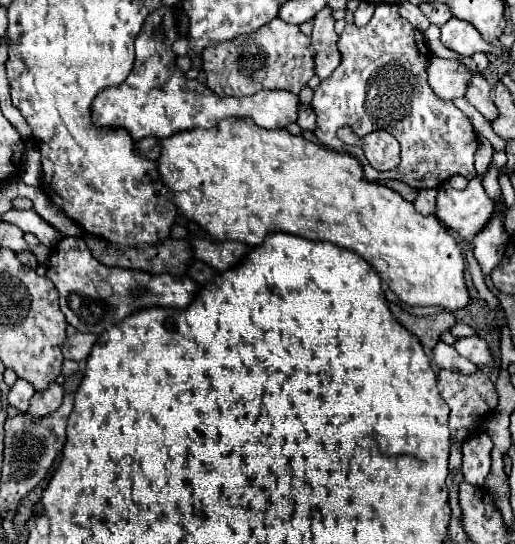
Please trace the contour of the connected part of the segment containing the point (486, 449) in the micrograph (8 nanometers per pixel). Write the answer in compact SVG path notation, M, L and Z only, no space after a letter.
M480 431L470 435L464 445L462 445L462 475L464 481L474 485L474 487L482 487L484 483L484 473L488 475L491 470L491 452L493 442L488 433Z

